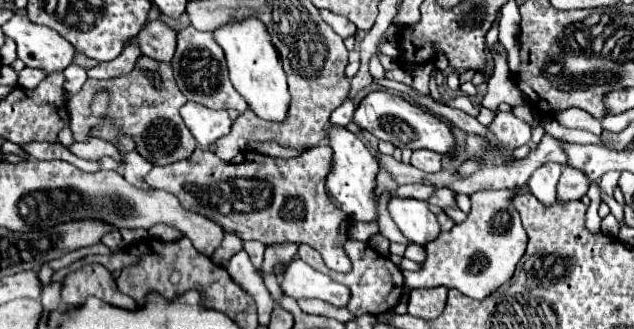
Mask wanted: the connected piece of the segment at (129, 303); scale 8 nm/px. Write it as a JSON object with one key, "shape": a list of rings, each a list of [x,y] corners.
{"shape":[[[85,265],[67,275],[63,283],[63,303],[67,309],[81,307],[87,297],[99,297],[113,307],[135,311],[137,303],[117,289],[111,273],[101,265]]]}

